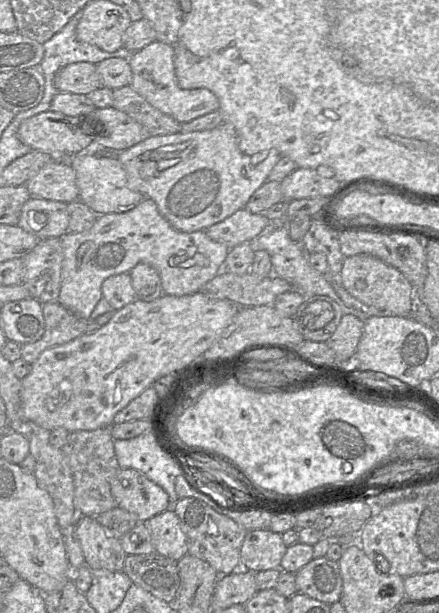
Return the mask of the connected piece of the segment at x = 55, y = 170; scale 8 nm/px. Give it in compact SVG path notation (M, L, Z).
M68 161L46 164L25 186L32 197L65 203L79 198L76 173Z

